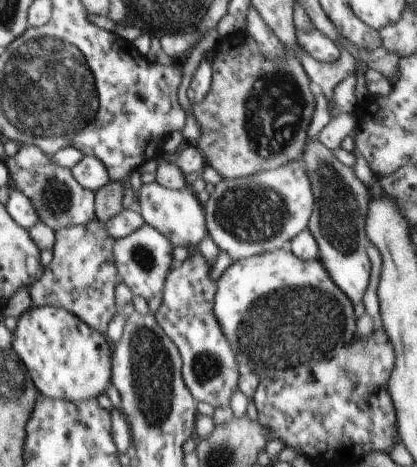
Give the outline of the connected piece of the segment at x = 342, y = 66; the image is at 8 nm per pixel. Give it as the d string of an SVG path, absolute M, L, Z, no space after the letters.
M303 46L298 48L300 49L300 62L306 69L309 80L321 88L329 104L332 104L334 89L356 71L353 55L342 48L341 55L336 61L327 63L316 60Z

